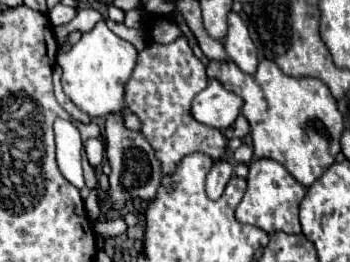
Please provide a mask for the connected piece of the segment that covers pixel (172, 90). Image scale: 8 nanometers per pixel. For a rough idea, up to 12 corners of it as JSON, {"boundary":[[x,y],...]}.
{"boundary":[[182,35],[148,45],[124,103],[172,173],[194,151],[224,157],[222,131],[190,115],[208,85]]}

